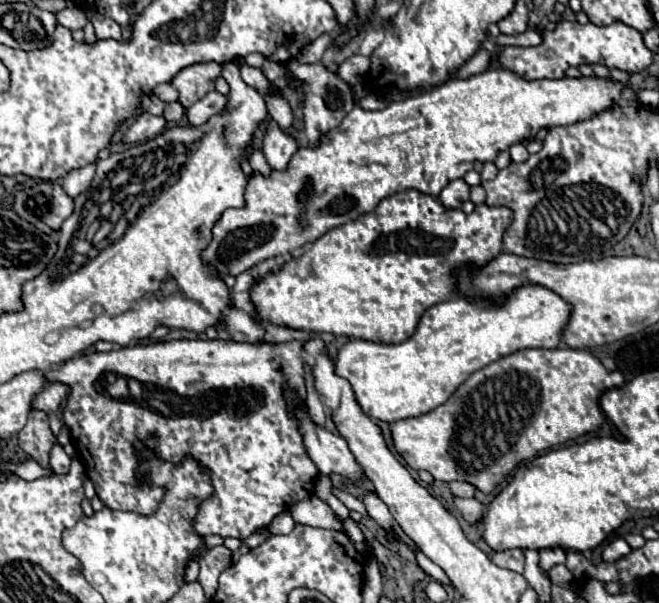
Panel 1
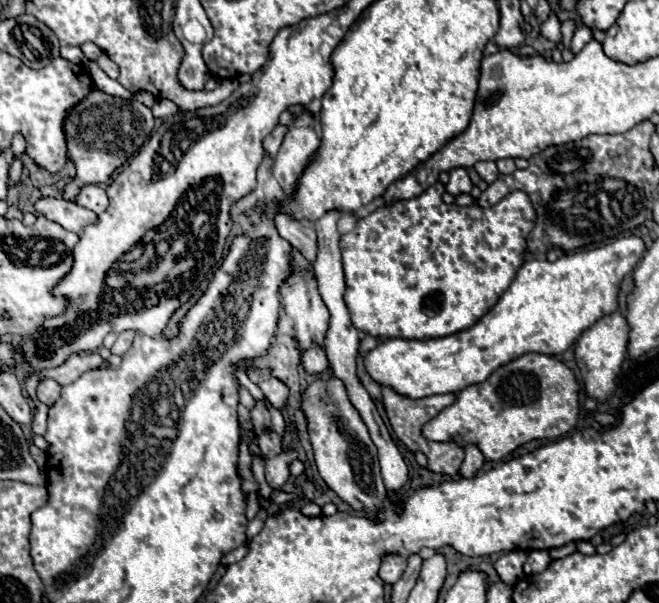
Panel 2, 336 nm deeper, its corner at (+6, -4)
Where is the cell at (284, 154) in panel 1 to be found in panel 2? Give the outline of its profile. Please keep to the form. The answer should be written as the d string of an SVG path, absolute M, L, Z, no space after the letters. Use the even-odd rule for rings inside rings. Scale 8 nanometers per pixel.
M280 211L276 213L276 229L286 241L290 241L294 249L298 249L310 263L314 263L318 251L318 239L316 239L316 229L310 221L306 223L296 221Z

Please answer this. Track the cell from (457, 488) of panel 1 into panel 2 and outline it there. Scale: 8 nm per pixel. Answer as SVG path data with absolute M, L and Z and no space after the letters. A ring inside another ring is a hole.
M468 445L466 447L466 459L460 467L460 475L462 477L474 477L476 471L484 465L484 455L476 445Z

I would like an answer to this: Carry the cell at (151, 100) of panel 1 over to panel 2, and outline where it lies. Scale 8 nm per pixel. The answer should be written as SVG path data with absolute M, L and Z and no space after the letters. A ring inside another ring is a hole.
M167 99L157 100L151 110L155 118L167 118L178 113L185 114L175 103Z

